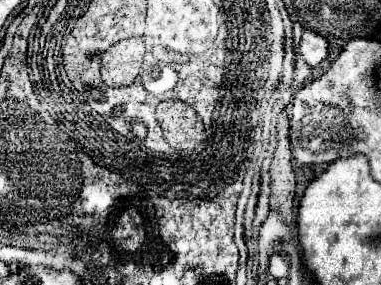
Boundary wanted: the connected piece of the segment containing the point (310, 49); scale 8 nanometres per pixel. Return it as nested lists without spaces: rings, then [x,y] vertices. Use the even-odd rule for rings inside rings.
[[[305,30],[301,44],[299,44],[299,54],[303,56],[303,60],[309,66],[315,68],[317,64],[321,64],[327,58],[327,40],[311,30]]]

